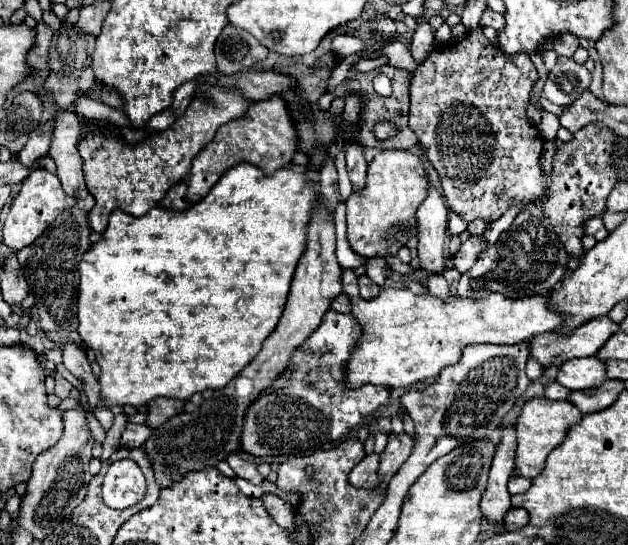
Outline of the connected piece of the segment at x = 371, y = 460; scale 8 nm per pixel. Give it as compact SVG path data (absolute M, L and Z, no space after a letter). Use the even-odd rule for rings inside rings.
M370 454L366 456L356 468L350 472L350 484L356 488L376 488L380 484L378 478L378 466L380 466L380 456Z

